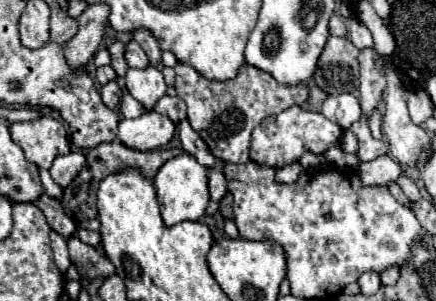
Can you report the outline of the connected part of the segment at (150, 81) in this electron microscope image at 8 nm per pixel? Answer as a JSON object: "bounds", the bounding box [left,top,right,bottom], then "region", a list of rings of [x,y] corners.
{"bounds":[125,66,167,112],"region":[[[147,66],[143,70],[129,68],[127,74],[125,74],[125,82],[127,82],[129,94],[137,102],[141,102],[141,106],[147,112],[153,110],[153,106],[157,104],[157,100],[163,98],[165,96],[165,90],[167,90],[167,84],[163,80],[161,70],[157,70],[153,66]]]}

